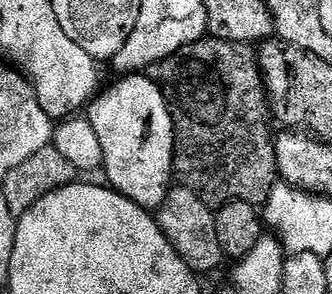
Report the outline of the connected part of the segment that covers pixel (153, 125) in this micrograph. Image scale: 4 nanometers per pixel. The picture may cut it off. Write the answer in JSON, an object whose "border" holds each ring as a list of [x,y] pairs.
{"border":[[[140,72],[117,77],[120,79],[104,95],[92,98],[86,117],[102,144],[102,174],[108,177],[107,185],[142,209],[156,212],[174,182],[172,153],[176,133],[163,89],[144,77],[148,76]]]}

